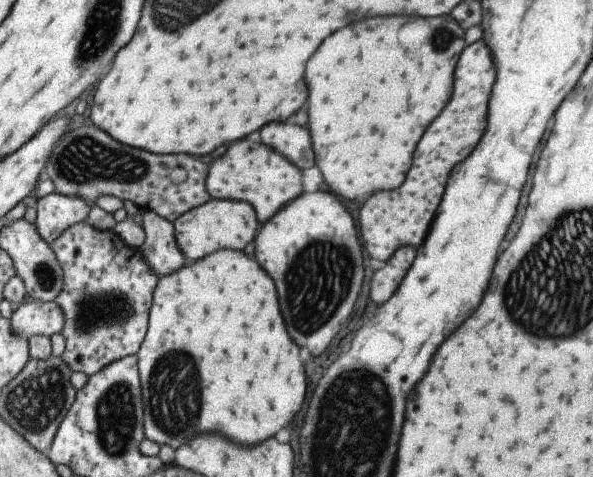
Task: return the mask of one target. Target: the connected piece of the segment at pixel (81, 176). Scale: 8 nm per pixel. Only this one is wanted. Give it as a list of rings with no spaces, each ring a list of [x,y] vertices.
[[[91,123],[65,133],[52,147],[47,163],[43,166],[42,178],[52,182],[54,192],[62,196],[75,196],[77,199],[95,203],[101,195],[114,196],[131,201],[141,211],[150,211],[155,215],[174,222],[180,215],[190,209],[199,207],[208,201],[205,187],[208,167],[196,157],[188,155],[155,155],[132,148],[112,140],[104,131]]]

